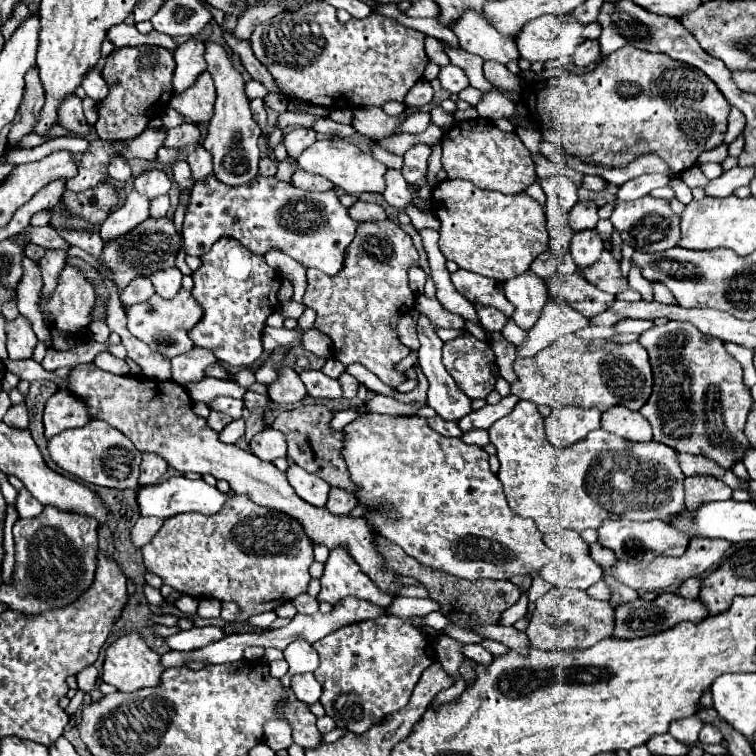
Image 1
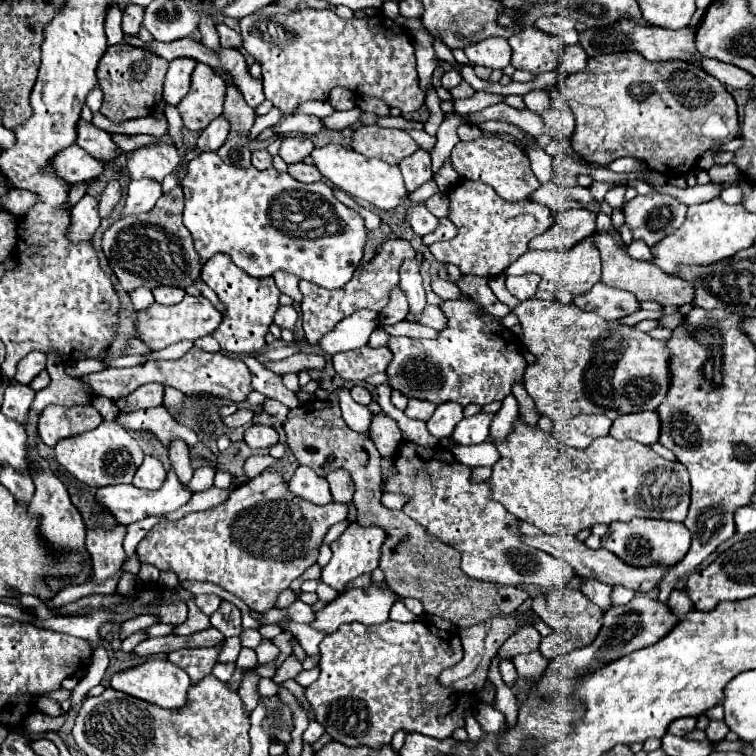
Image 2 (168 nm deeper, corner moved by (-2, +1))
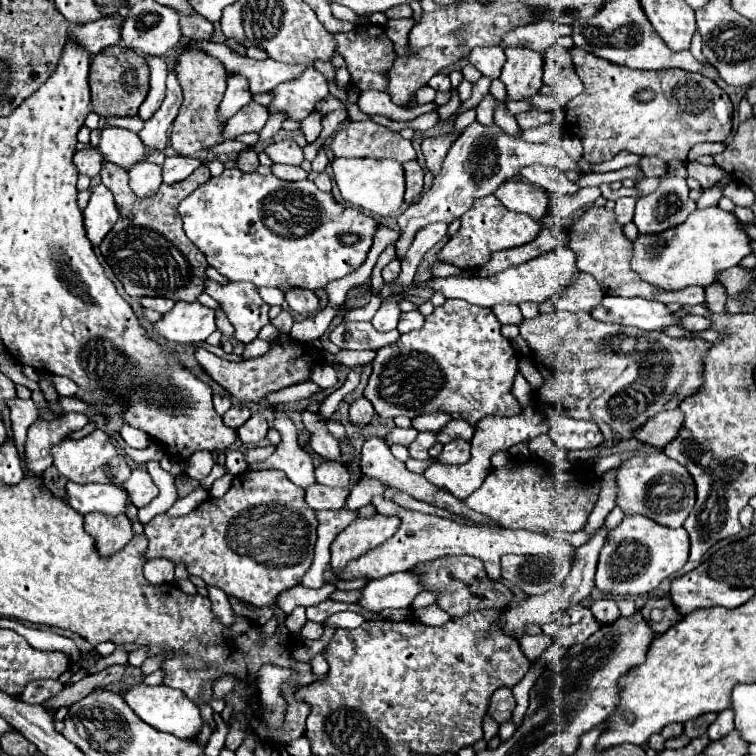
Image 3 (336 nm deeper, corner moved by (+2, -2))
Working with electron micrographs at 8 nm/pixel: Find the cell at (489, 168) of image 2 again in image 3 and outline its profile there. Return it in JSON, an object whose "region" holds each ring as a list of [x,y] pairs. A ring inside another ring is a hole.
{"region":[[[508,179],[496,189],[496,199],[510,211],[518,213],[528,213],[534,215],[538,221],[542,221],[548,213],[548,199],[546,191],[520,179]]]}

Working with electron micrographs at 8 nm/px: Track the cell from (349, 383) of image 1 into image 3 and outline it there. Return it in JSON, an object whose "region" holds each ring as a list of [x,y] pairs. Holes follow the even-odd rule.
{"region":[[[360,397],[354,403],[350,403],[350,421],[352,423],[366,425],[366,423],[370,423],[372,415],[374,415],[374,407],[372,407],[372,403],[368,399]]]}

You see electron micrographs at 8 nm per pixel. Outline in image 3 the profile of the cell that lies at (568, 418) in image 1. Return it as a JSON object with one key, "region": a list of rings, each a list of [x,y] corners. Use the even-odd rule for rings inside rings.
{"region":[[[566,415],[556,417],[556,421],[550,427],[550,437],[564,451],[592,449],[592,447],[600,445],[604,439],[604,435],[602,435],[600,427],[596,427],[596,423],[570,419]]]}

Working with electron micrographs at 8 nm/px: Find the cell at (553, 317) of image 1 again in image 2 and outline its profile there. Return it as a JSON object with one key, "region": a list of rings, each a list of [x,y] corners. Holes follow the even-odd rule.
{"region":[[[638,310],[634,312],[634,314],[626,316],[624,320],[622,320],[622,324],[628,324],[628,326],[633,326],[639,323],[642,320],[653,319],[657,320],[664,316],[665,314],[661,311],[646,311],[646,310]]]}

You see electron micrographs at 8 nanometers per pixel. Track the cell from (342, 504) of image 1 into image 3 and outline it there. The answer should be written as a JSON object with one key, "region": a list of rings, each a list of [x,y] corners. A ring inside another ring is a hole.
{"region":[[[320,463],[314,473],[316,473],[316,481],[320,485],[348,487],[348,483],[350,483],[348,469],[346,467],[340,467],[338,463]]]}

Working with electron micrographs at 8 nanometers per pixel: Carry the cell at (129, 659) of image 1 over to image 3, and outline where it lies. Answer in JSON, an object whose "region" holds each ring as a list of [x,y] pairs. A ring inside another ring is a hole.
{"region":[[[136,683],[136,685],[128,687],[122,693],[122,697],[142,721],[146,721],[148,725],[152,725],[158,731],[166,731],[166,733],[186,739],[186,737],[196,737],[202,729],[202,717],[200,717],[196,703],[192,703],[180,689],[172,689],[166,685],[150,687],[146,683]]]}

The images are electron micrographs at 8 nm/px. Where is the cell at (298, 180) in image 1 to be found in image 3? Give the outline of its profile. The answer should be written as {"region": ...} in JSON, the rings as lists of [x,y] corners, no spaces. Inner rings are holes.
{"region":[[[272,165],[272,173],[284,181],[302,181],[308,177],[308,173],[302,167],[292,167],[292,165]]]}

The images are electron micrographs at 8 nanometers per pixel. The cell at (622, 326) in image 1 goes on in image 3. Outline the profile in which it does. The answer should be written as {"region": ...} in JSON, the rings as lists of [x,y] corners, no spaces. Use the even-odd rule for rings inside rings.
{"region":[[[684,315],[680,319],[680,327],[686,331],[704,331],[708,329],[708,319],[706,317],[694,317],[694,315]]]}

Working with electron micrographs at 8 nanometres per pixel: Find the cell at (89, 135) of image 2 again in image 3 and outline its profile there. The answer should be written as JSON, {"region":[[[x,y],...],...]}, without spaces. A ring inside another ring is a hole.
{"region":[[[106,159],[102,161],[100,177],[102,183],[114,193],[118,211],[122,215],[100,243],[100,251],[114,275],[122,281],[126,293],[130,297],[148,295],[168,297],[172,301],[196,301],[196,297],[204,291],[204,271],[208,263],[204,263],[204,255],[200,255],[200,251],[196,251],[196,247],[192,247],[190,239],[184,235],[178,205],[192,193],[192,189],[196,189],[196,185],[210,177],[208,165],[200,165],[180,183],[162,185],[152,199],[136,199],[128,187],[128,173]]]}

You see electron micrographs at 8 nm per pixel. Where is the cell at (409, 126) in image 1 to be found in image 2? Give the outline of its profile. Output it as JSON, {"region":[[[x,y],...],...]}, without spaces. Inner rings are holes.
{"region":[[[376,124],[356,128],[350,146],[368,158],[380,158],[388,164],[400,164],[400,160],[412,156],[420,148],[404,130],[380,128]]]}

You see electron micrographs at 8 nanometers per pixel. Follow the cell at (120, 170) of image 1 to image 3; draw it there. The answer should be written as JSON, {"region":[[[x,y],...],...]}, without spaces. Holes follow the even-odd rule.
{"region":[[[100,183],[98,187],[92,189],[92,197],[84,211],[84,227],[92,245],[98,245],[118,219],[120,219],[120,213],[114,203],[112,191]]]}

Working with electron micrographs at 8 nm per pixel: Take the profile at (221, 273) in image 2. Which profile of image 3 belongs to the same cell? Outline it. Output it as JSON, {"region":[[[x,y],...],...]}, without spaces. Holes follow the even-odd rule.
{"region":[[[212,279],[204,281],[204,293],[214,297],[226,311],[234,325],[234,337],[242,343],[250,343],[258,337],[258,331],[270,321],[270,305],[264,303],[258,289],[252,283],[226,283],[220,285]]]}

